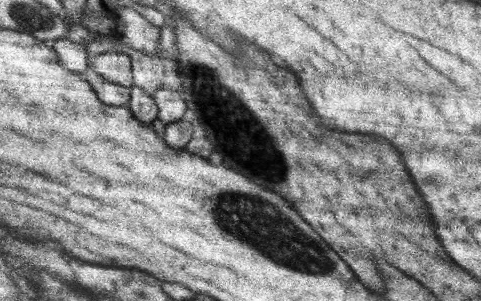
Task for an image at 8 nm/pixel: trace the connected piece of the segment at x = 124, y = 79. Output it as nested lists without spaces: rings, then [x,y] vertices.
[[[121,52],[99,54],[92,58],[91,68],[109,82],[125,87],[133,85],[130,55]]]

